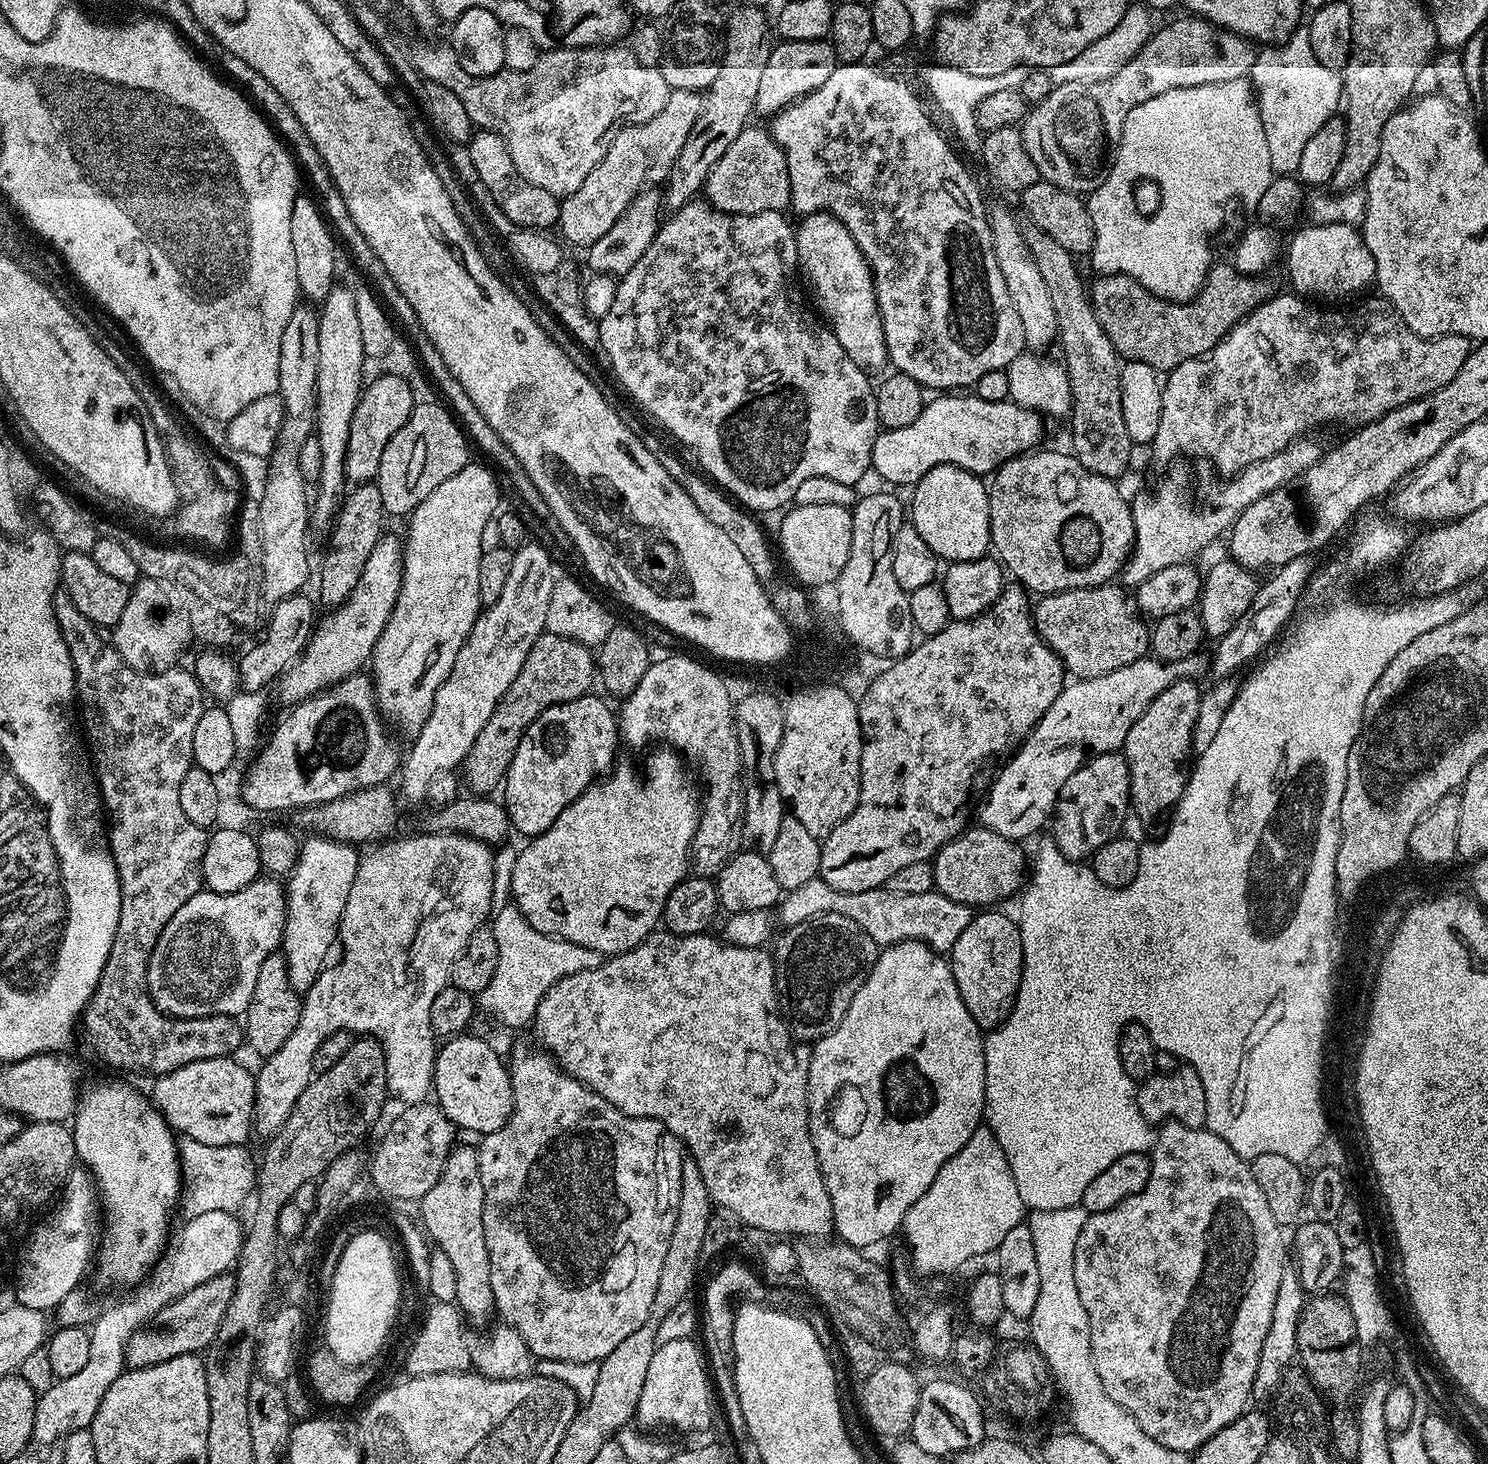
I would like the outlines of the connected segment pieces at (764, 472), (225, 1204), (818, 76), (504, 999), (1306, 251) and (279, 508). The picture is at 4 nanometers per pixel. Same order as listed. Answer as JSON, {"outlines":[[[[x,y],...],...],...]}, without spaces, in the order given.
{"outlines":[[[[697,198],[688,201],[688,203],[683,204],[679,210],[671,213],[671,215],[667,217],[669,220],[665,219],[663,223],[661,223],[659,230],[656,232],[654,242],[650,242],[650,246],[643,248],[644,253],[642,254],[642,258],[638,258],[638,262],[634,262],[634,266],[630,266],[630,270],[626,275],[619,277],[616,285],[616,293],[614,294],[614,302],[611,303],[610,310],[608,310],[604,316],[599,317],[598,320],[600,334],[599,347],[602,349],[602,352],[608,355],[608,360],[612,363],[612,372],[620,379],[621,386],[624,387],[625,390],[628,391],[629,394],[632,395],[633,398],[636,399],[674,439],[681,440],[681,442],[696,455],[697,462],[695,461],[695,463],[699,465],[699,467],[703,469],[703,471],[723,489],[723,491],[727,492],[733,500],[743,505],[745,509],[751,510],[756,514],[761,514],[760,512],[772,512],[775,508],[781,507],[780,509],[783,509],[785,506],[791,505],[796,499],[798,486],[802,486],[802,482],[806,482],[806,478],[834,478],[834,482],[842,482],[843,484],[851,484],[853,486],[859,485],[859,480],[862,479],[864,475],[869,475],[872,466],[874,442],[882,431],[880,419],[878,418],[878,406],[876,405],[874,384],[873,381],[868,381],[871,380],[869,373],[865,372],[864,369],[854,363],[850,358],[850,354],[846,354],[842,350],[842,346],[831,328],[824,326],[820,329],[819,326],[816,325],[817,317],[814,315],[813,309],[809,307],[809,305],[809,309],[804,305],[805,293],[798,283],[798,265],[800,259],[798,258],[798,246],[796,245],[796,228],[794,224],[791,224],[791,222],[787,220],[786,216],[787,215],[785,215],[783,211],[754,213],[749,216],[728,215],[725,212],[719,212],[714,209],[707,199]]],[[[183,1135],[177,1143],[180,1157],[181,1199],[183,1217],[197,1217],[209,1210],[226,1210],[233,1213],[253,1193],[256,1181],[256,1162],[245,1145],[207,1146]]],[[[827,39],[811,40],[810,42],[786,40],[777,43],[766,62],[766,70],[758,85],[755,111],[759,115],[761,112],[765,118],[775,116],[789,104],[794,104],[806,94],[818,90],[818,86],[822,86],[822,82],[826,82],[826,78],[830,78],[830,74],[834,74],[836,67],[838,67],[838,59]]],[[[505,904],[505,908],[500,913],[497,911],[490,920],[494,942],[498,942],[498,966],[494,969],[494,978],[490,978],[490,986],[486,986],[482,994],[482,1004],[484,1000],[489,1014],[498,1023],[516,1028],[519,1024],[533,1023],[536,1008],[550,986],[570,974],[597,968],[602,962],[602,956],[594,950],[586,950],[586,946],[578,946],[574,942],[566,942],[557,936],[547,936],[534,930],[534,926],[526,922],[515,904]]],[[[1312,224],[1304,228],[1288,244],[1288,280],[1295,291],[1304,298],[1321,296],[1324,302],[1344,302],[1347,296],[1356,296],[1359,292],[1370,289],[1376,283],[1376,263],[1370,250],[1364,244],[1364,237],[1350,224]]],[[[297,303],[296,308],[290,314],[290,318],[284,321],[282,330],[282,342],[280,343],[280,357],[278,358],[278,374],[280,386],[278,395],[284,403],[284,421],[280,438],[277,440],[272,455],[267,457],[270,483],[267,486],[267,499],[264,500],[263,520],[264,530],[262,538],[262,550],[260,561],[264,571],[262,585],[263,602],[271,606],[282,602],[286,598],[297,595],[300,588],[308,580],[308,528],[310,529],[310,488],[302,478],[298,470],[298,450],[306,438],[314,434],[316,427],[316,383],[318,382],[318,326],[320,325],[319,311],[311,303]]]]}

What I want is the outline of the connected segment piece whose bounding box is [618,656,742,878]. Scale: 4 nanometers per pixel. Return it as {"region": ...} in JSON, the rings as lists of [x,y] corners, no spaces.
{"region":[[[668,656],[665,660],[660,658],[653,659],[649,664],[646,674],[642,674],[642,682],[638,682],[638,686],[628,696],[623,697],[621,708],[618,708],[618,732],[624,740],[632,748],[644,748],[651,740],[665,740],[665,745],[671,746],[681,757],[693,760],[694,763],[700,767],[702,775],[708,779],[708,797],[705,795],[702,800],[702,807],[700,809],[700,825],[696,831],[695,843],[708,844],[708,848],[699,848],[699,846],[693,847],[690,852],[690,864],[694,869],[695,875],[707,876],[709,878],[715,877],[719,873],[720,869],[741,851],[741,834],[740,834],[740,817],[742,813],[741,805],[738,803],[738,792],[736,796],[736,783],[739,782],[740,776],[742,780],[742,747],[740,745],[739,734],[736,731],[736,713],[734,711],[734,696],[728,693],[728,684],[715,672],[712,668],[707,668],[704,664],[699,664],[696,660],[691,660],[688,656]]]}

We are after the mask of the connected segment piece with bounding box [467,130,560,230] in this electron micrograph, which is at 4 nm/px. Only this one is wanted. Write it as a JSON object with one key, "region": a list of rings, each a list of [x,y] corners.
{"region":[[[483,130],[473,131],[472,139],[467,143],[470,159],[474,162],[475,179],[490,190],[494,202],[510,218],[512,224],[519,228],[535,228],[548,230],[560,218],[560,200],[554,194],[542,190],[542,186],[534,186],[534,182],[526,182],[522,174],[518,174],[518,166],[514,166],[514,158],[510,158],[510,150],[506,142],[498,134]]]}

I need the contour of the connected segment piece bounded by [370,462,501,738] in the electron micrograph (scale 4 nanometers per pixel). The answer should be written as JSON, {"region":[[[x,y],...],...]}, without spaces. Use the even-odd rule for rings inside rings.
{"region":[[[469,462],[462,470],[458,470],[458,474],[454,474],[454,478],[446,478],[446,482],[442,482],[442,486],[438,486],[438,490],[434,490],[426,502],[419,504],[406,520],[408,541],[405,539],[402,544],[404,573],[400,593],[372,651],[370,679],[381,716],[393,729],[401,728],[408,738],[414,738],[422,726],[426,726],[434,698],[442,682],[446,682],[450,670],[454,670],[454,658],[458,658],[458,650],[462,650],[482,611],[478,594],[480,559],[484,553],[482,532],[494,520],[501,507],[500,488],[496,485],[497,473],[491,467],[488,468]]]}

